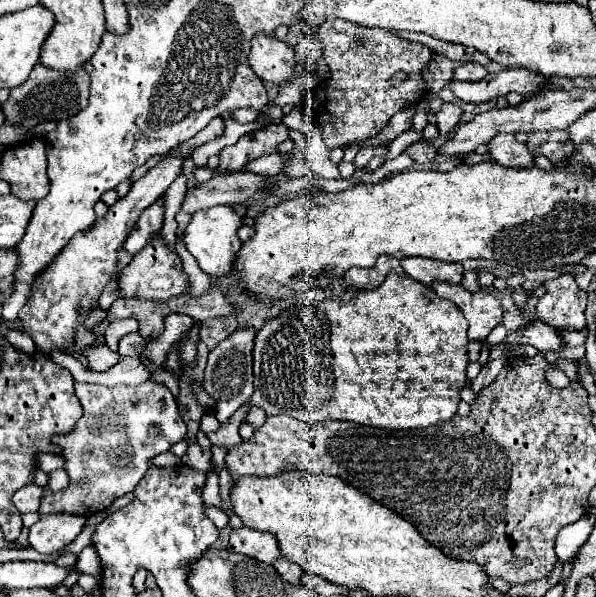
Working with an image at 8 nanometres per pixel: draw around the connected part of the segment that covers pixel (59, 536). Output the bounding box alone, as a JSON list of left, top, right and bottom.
[30,513,86,553]

